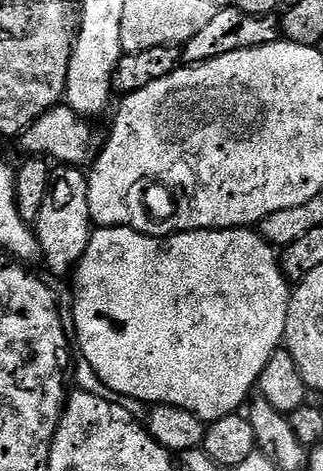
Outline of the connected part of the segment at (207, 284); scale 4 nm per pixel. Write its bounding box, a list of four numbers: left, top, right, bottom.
[72,227,290,422]

